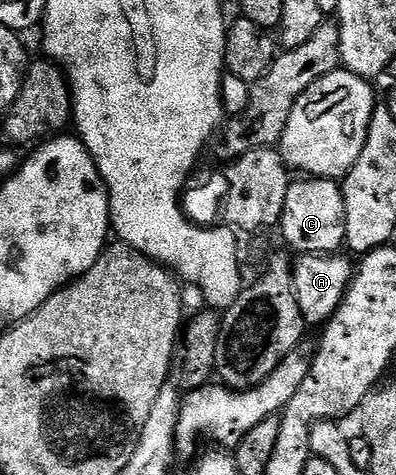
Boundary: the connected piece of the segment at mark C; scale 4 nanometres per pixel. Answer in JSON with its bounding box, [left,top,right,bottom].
[280,178,346,256]

